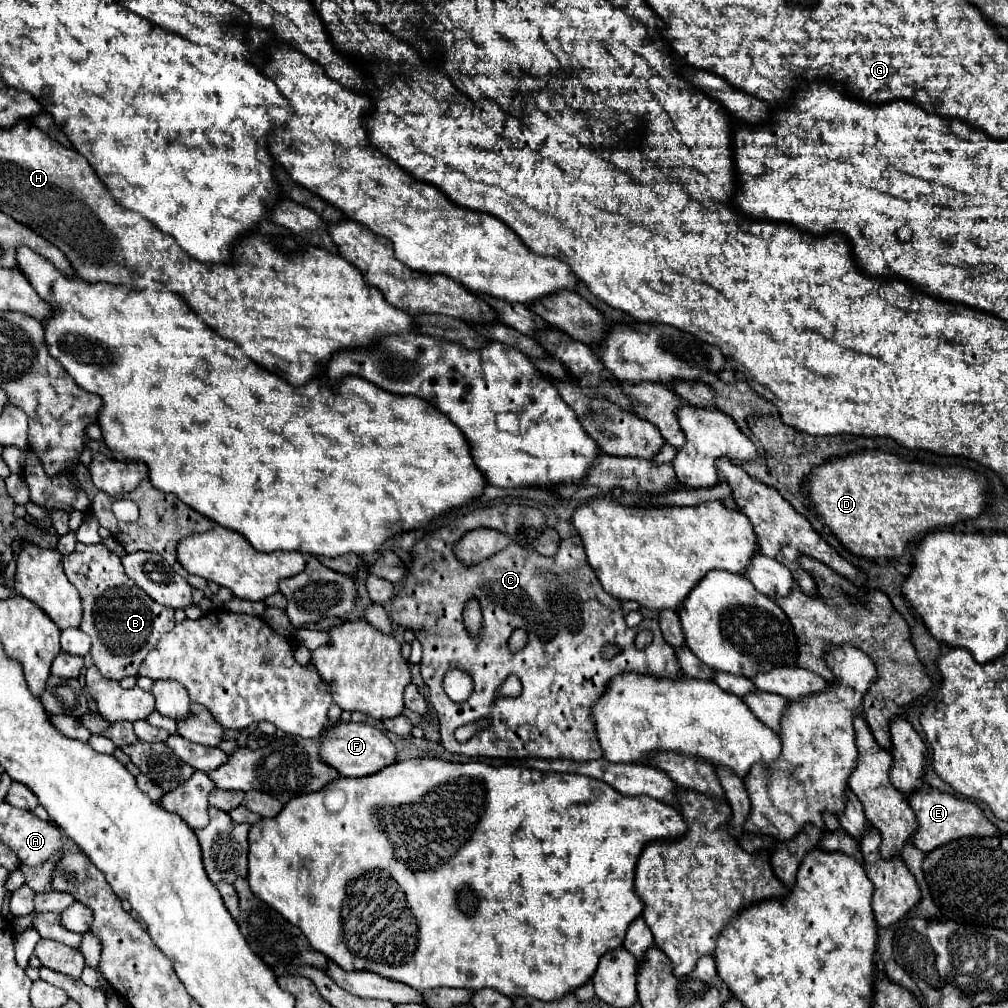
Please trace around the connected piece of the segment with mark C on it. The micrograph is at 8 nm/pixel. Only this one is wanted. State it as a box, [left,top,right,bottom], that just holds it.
[392,503,680,761]

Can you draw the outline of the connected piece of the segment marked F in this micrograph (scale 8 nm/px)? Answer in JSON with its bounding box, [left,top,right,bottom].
[320,723,398,777]

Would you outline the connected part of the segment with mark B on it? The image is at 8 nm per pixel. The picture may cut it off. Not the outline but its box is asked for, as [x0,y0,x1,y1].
[62,543,174,679]

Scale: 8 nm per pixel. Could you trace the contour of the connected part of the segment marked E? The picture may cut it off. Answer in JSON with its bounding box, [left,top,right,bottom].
[908,789,1000,853]

